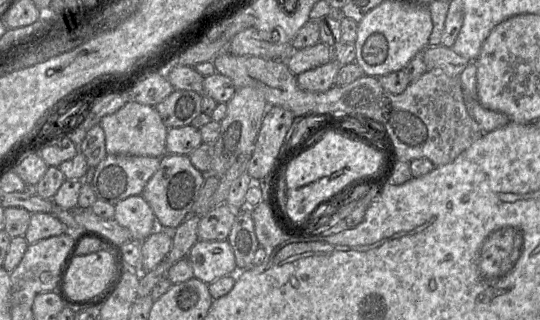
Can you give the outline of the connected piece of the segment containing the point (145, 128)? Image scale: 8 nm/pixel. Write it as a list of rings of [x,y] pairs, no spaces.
[[[135,101],[127,102],[116,112],[105,115],[99,122],[105,134],[107,154],[126,154],[144,157],[163,157],[166,152],[168,128],[156,108]]]

